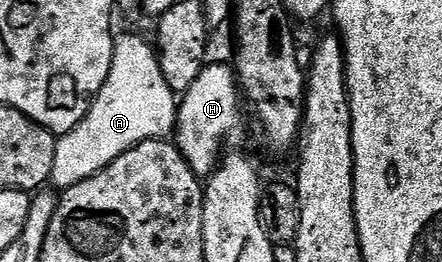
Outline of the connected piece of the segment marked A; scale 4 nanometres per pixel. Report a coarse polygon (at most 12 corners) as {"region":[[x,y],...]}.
{"region":[[132,32],[86,118],[57,139],[73,188],[175,133],[178,96]]}

